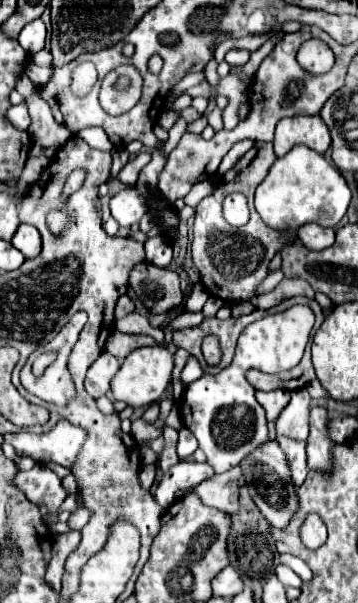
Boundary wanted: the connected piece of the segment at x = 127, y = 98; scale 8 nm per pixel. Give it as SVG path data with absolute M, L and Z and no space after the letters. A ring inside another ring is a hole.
M121 65L121 67L113 69L111 73L107 73L103 79L103 85L101 85L101 101L105 105L105 111L109 115L127 113L141 99L141 85L143 85L143 77L133 65ZM119 75L127 75L131 79L129 89L123 93L113 89Z

